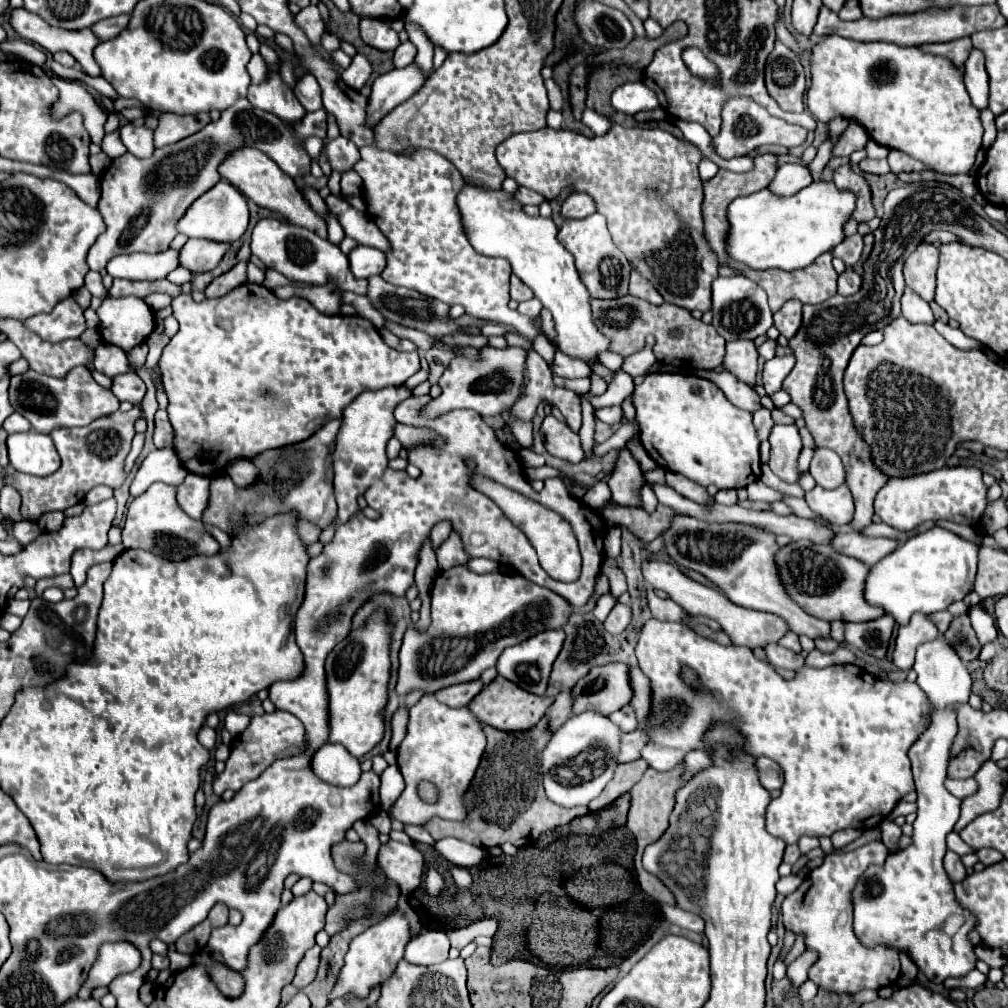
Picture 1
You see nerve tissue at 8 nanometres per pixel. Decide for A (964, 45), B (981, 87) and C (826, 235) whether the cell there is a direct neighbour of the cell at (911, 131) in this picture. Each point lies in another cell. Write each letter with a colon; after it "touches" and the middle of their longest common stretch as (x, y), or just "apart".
A: touches (941, 55)
B: touches (968, 93)
C: apart

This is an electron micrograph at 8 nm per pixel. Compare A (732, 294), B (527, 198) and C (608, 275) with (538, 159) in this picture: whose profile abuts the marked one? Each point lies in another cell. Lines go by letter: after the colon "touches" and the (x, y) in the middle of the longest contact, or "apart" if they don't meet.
A: touches (711, 292)
B: touches (534, 191)
C: touches (613, 240)

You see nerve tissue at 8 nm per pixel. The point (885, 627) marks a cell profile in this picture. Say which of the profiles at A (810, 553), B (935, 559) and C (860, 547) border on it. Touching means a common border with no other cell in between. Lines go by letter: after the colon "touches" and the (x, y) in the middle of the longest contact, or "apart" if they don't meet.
A: touches (865, 621)
B: touches (892, 616)
C: apart

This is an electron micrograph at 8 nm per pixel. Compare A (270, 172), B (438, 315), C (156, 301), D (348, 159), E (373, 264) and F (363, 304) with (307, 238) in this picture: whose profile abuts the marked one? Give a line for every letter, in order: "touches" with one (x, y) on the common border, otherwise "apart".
A: touches (306, 227)
B: touches (367, 287)
C: apart
D: apart
E: touches (351, 270)
F: touches (355, 293)

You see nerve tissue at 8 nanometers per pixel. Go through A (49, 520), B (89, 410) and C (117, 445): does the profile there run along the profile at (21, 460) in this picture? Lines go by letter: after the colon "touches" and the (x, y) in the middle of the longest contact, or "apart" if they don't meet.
A: apart
B: touches (39, 431)
C: touches (38, 475)

